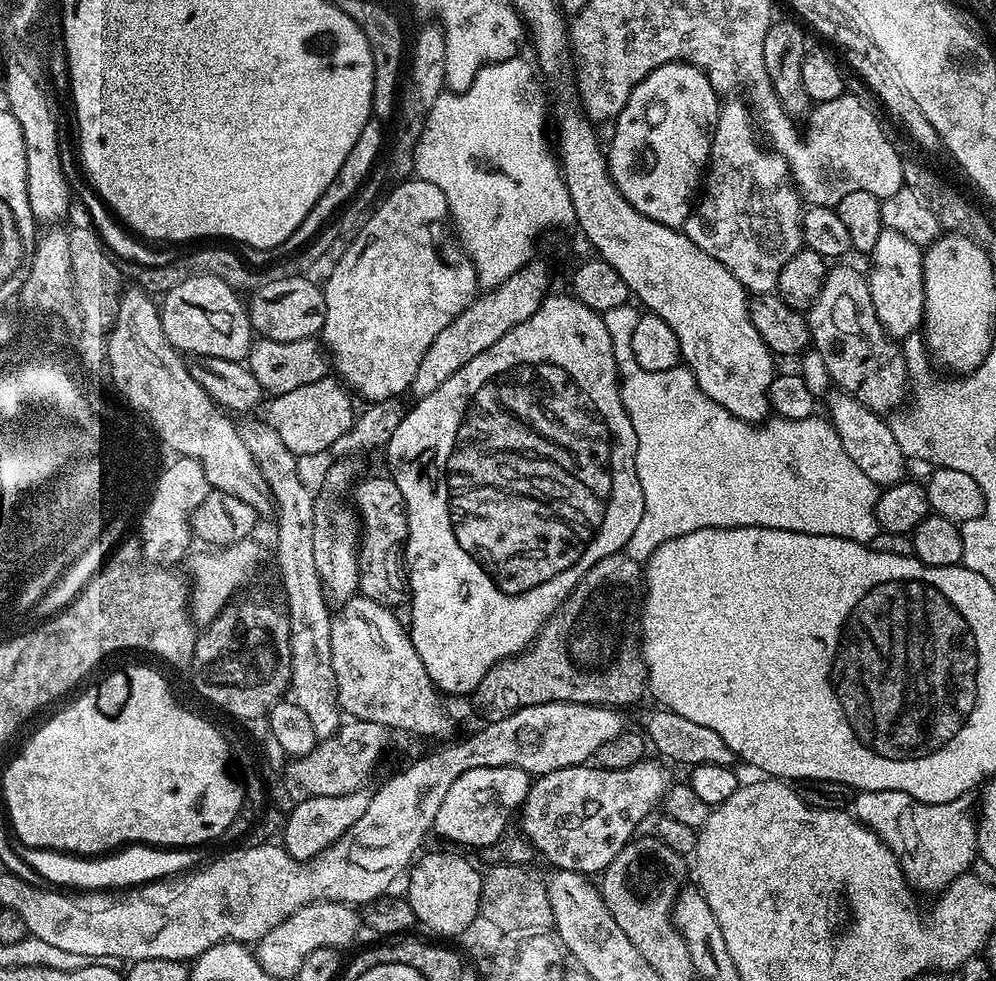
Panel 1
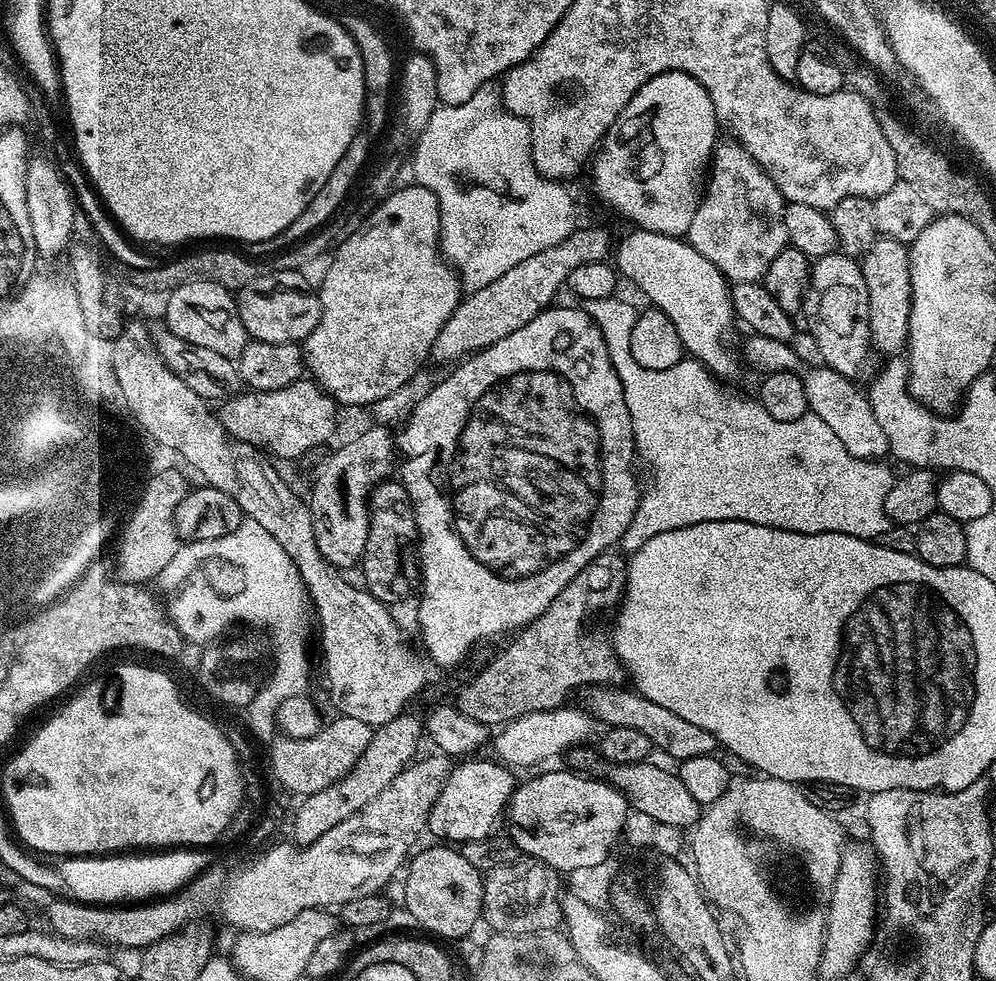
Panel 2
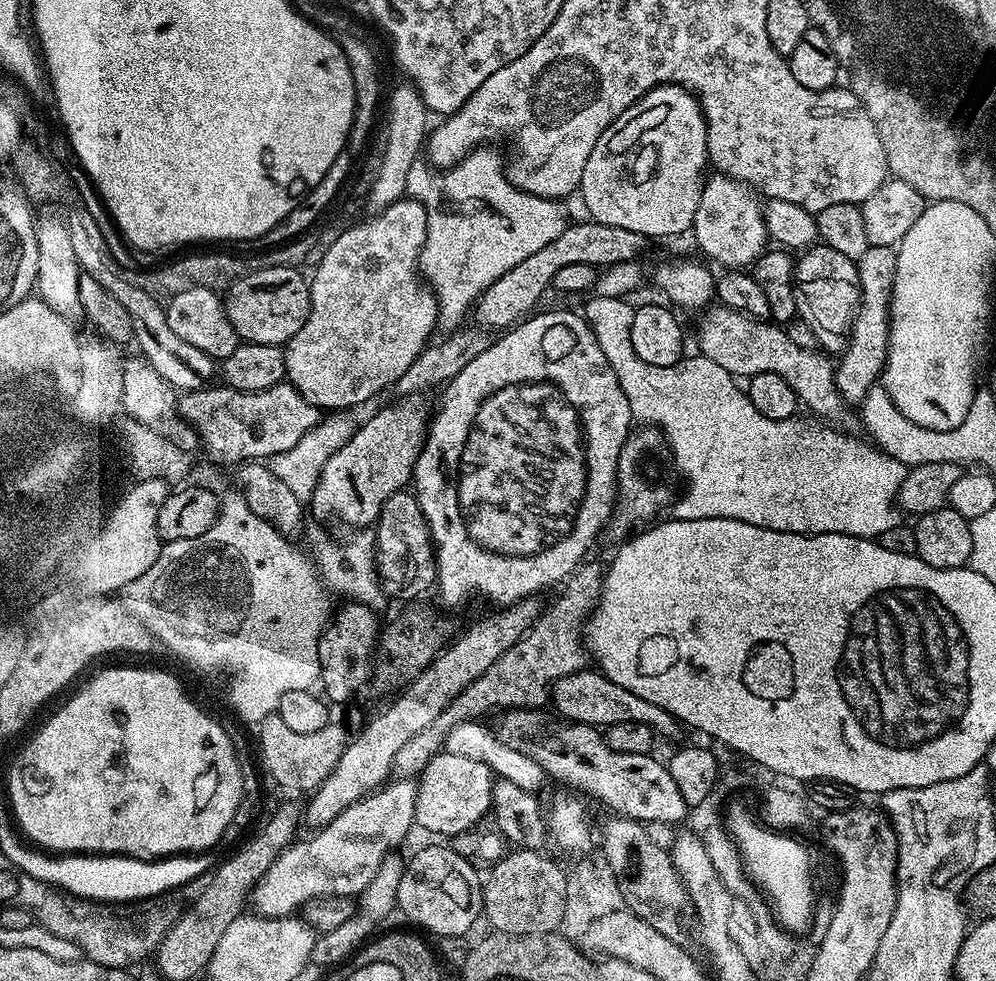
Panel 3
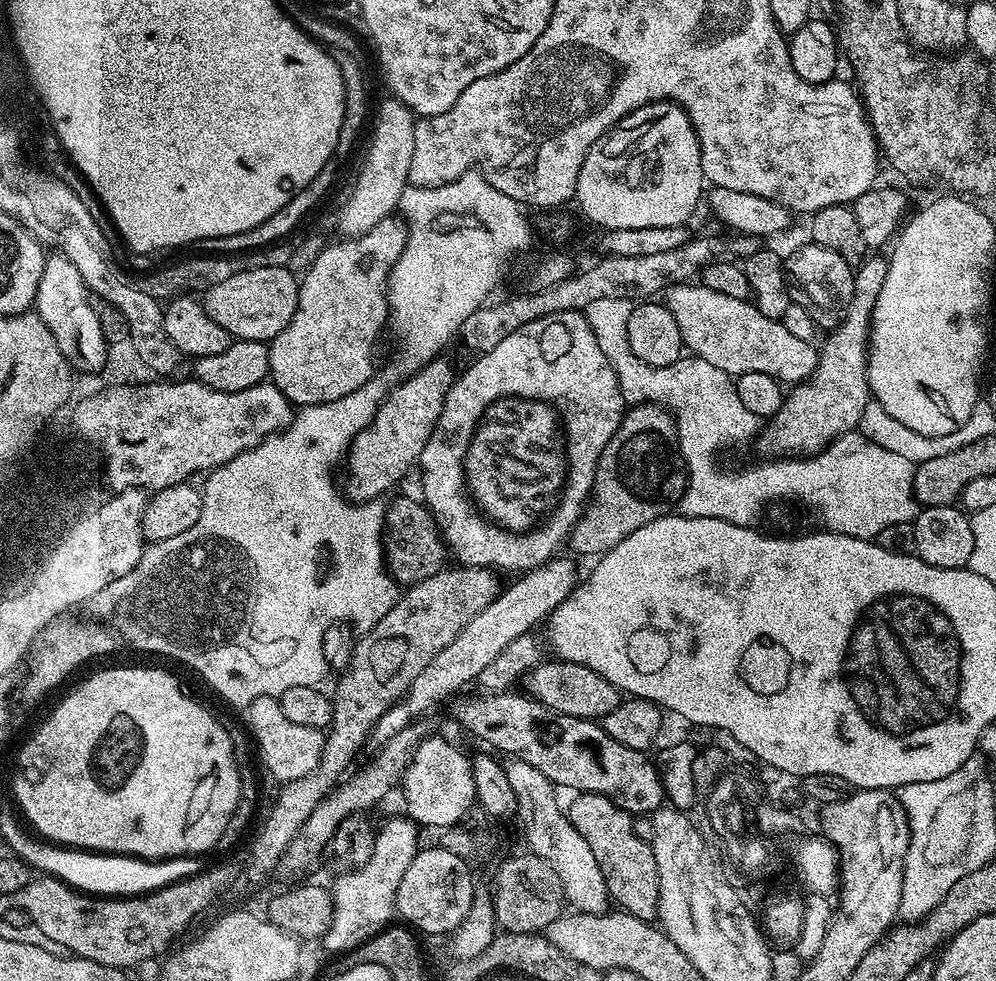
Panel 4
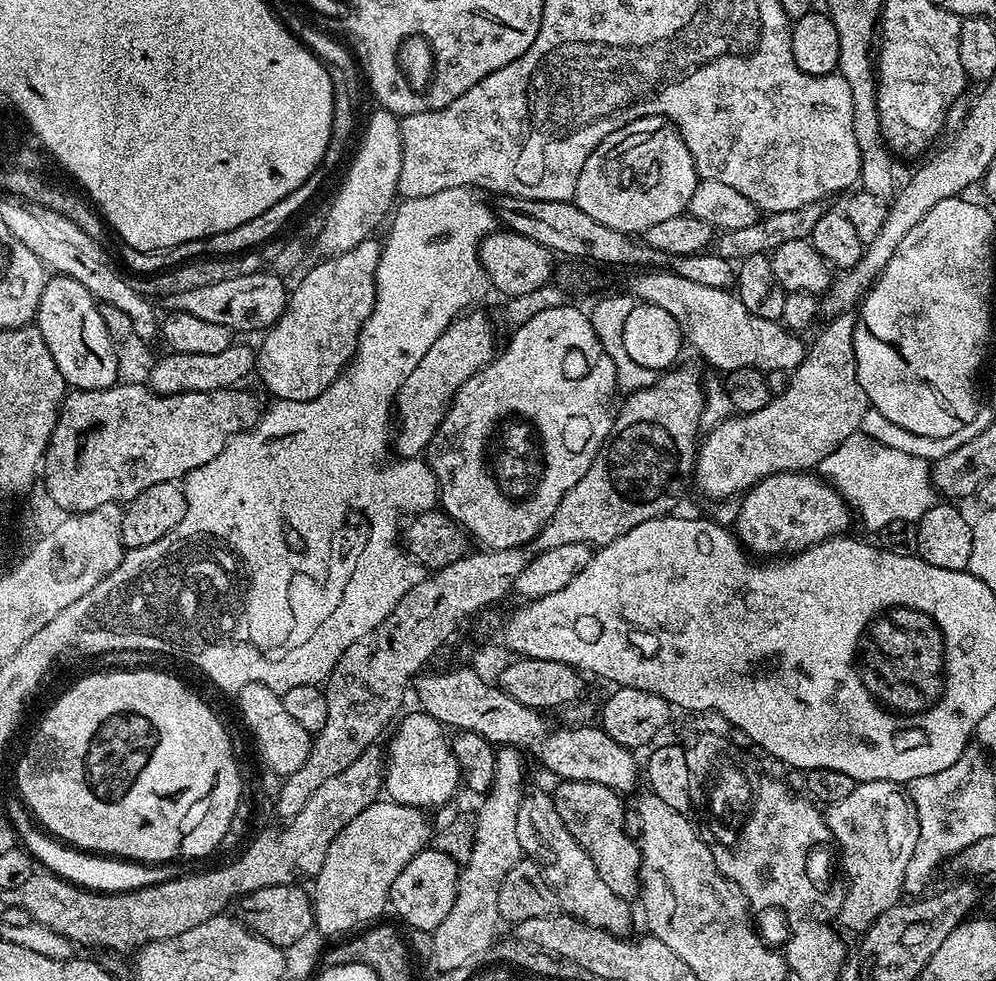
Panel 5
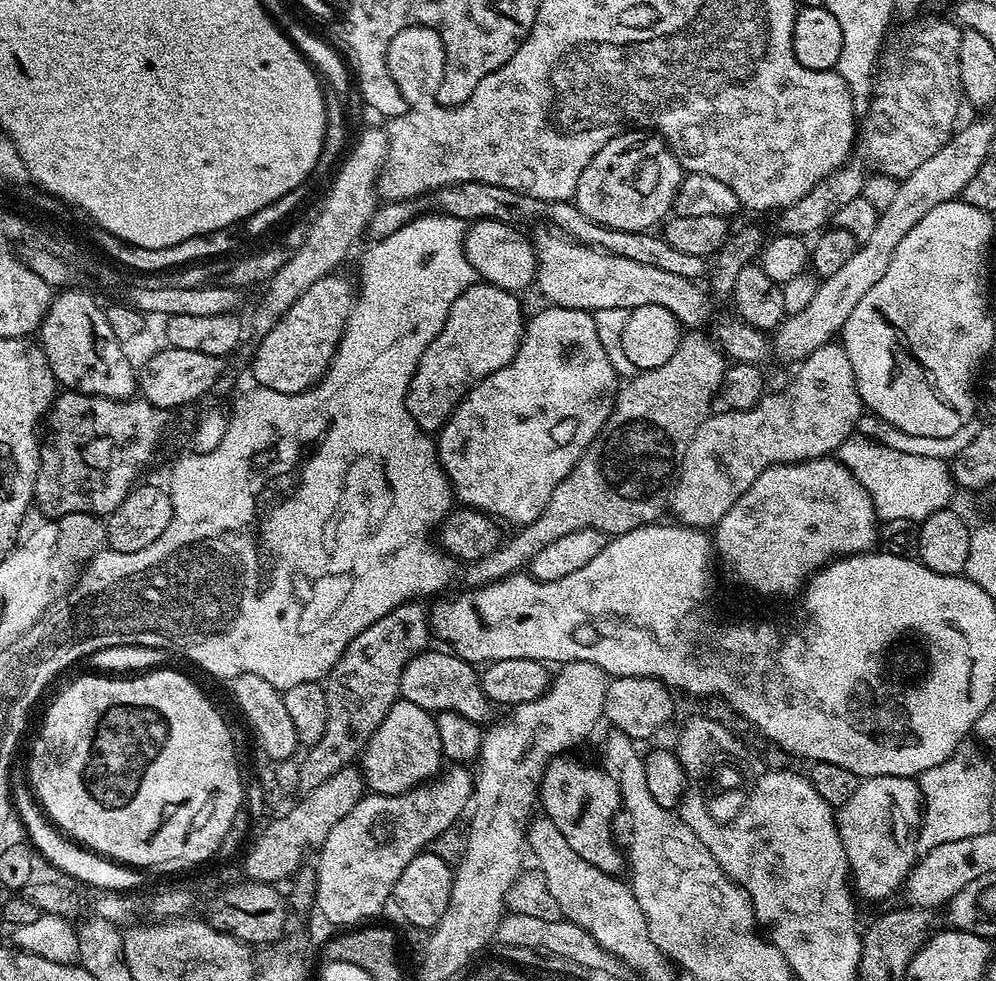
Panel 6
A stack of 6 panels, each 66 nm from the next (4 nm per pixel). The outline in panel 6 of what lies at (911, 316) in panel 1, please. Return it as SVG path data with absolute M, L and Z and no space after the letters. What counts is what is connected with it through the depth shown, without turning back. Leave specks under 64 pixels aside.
M843 343L818 347L797 368L796 377L781 392L769 391L750 410L717 411L698 426L672 492L670 512L679 523L701 530L715 529L730 506L754 486L762 470L775 464L832 456L853 436L862 405L854 366L850 366Z

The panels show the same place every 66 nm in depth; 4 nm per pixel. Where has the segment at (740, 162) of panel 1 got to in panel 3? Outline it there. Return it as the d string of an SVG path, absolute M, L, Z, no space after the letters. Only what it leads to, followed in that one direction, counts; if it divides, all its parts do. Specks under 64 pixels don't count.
M709 175L700 190L700 201L690 236L696 239L697 246L710 259L724 264L720 266L725 269L747 269L755 264L770 244L766 208L760 193L752 185L735 180L733 176Z

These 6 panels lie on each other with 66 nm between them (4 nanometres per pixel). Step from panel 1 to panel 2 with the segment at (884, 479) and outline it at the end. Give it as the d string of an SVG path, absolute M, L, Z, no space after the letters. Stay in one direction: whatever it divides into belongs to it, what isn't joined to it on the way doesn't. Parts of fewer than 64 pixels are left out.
M812 366L807 369L808 373L803 373L804 389L806 390L806 402L808 411L813 412L830 430L834 430L835 436L842 441L842 446L850 450L856 458L879 461L889 455L886 434L882 431L882 426L878 423L878 418L874 418L874 412L870 410L870 402L863 391L856 389L851 379L838 370L827 366Z

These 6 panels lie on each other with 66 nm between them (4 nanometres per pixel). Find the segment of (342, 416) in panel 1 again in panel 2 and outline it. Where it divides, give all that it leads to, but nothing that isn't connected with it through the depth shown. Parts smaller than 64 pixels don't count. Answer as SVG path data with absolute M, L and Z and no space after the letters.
M301 378L290 386L282 386L282 390L241 391L219 405L218 415L228 435L235 440L253 444L257 450L272 448L273 457L296 460L311 448L326 443L335 434L336 411L338 405L330 393L324 391L315 380Z

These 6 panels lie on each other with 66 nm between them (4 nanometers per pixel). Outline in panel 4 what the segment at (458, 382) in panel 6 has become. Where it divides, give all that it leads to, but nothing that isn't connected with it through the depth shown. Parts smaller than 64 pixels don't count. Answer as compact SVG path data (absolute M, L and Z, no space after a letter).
M437 358L435 360L431 360L430 363L424 365L423 368L419 368L418 371L411 373L407 377L408 380L405 384L400 384L396 389L389 391L387 395L385 395L384 399L380 402L380 409L376 411L374 414L374 418L370 423L368 423L367 427L363 428L363 430L358 433L354 442L352 443L351 448L348 450L348 455L346 457L346 468L348 464L348 488L346 484L346 492L349 497L353 501L356 502L376 502L381 499L380 495L383 492L388 492L392 487L395 486L396 483L399 482L400 479L403 478L404 475L407 474L408 471L415 469L417 467L418 461L420 459L420 455L422 454L422 450L426 446L426 442L429 438L434 434L434 430L436 429L436 423L438 422L438 418L442 414L442 406L444 405L444 399L446 398L446 394L452 389L452 382L454 379L454 371L452 372L452 368L450 365L444 361L444 358Z

